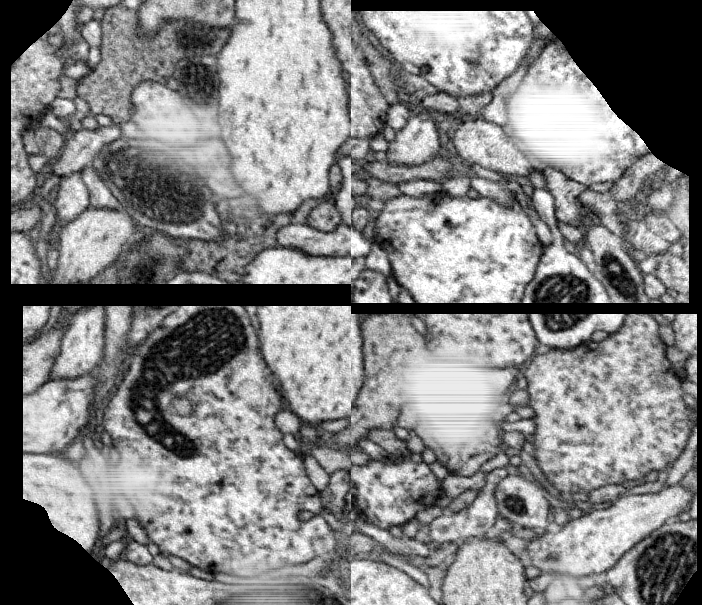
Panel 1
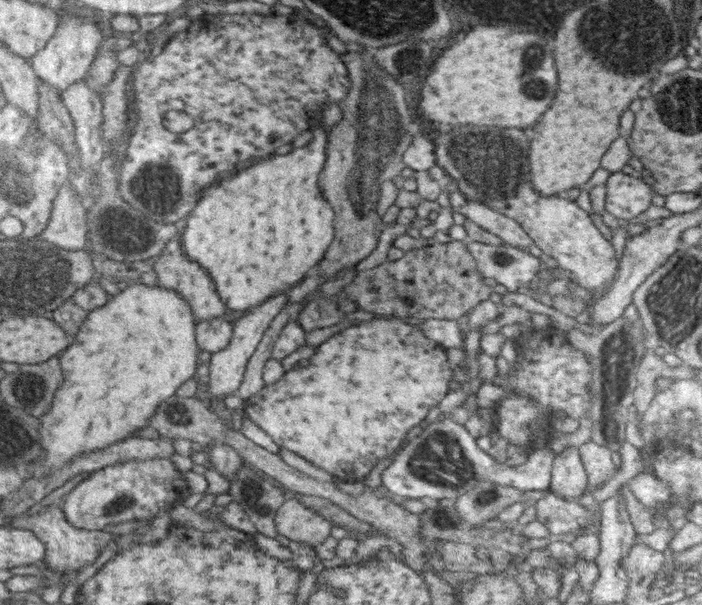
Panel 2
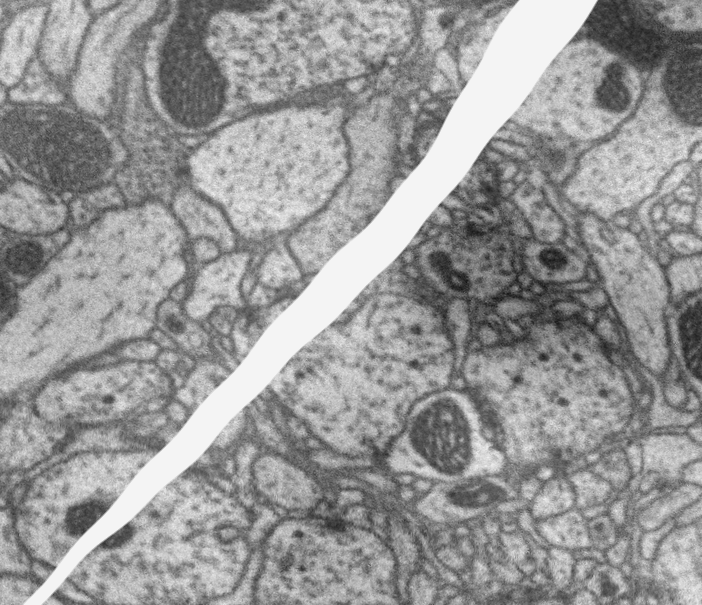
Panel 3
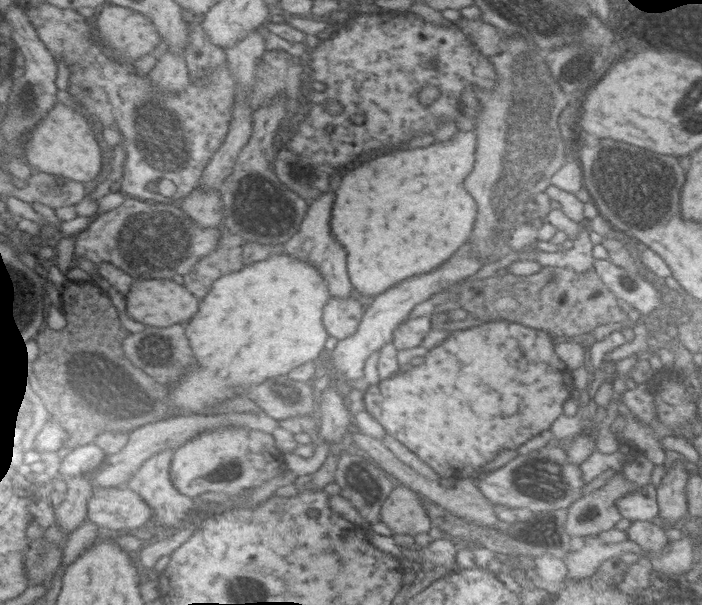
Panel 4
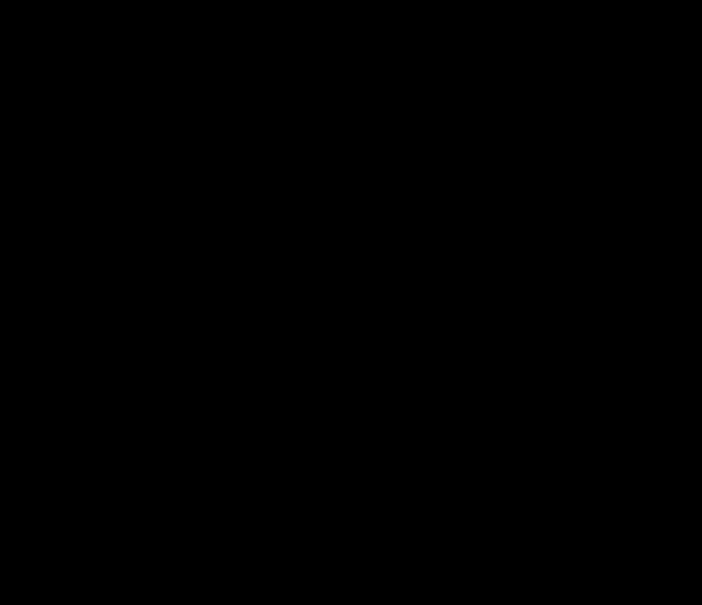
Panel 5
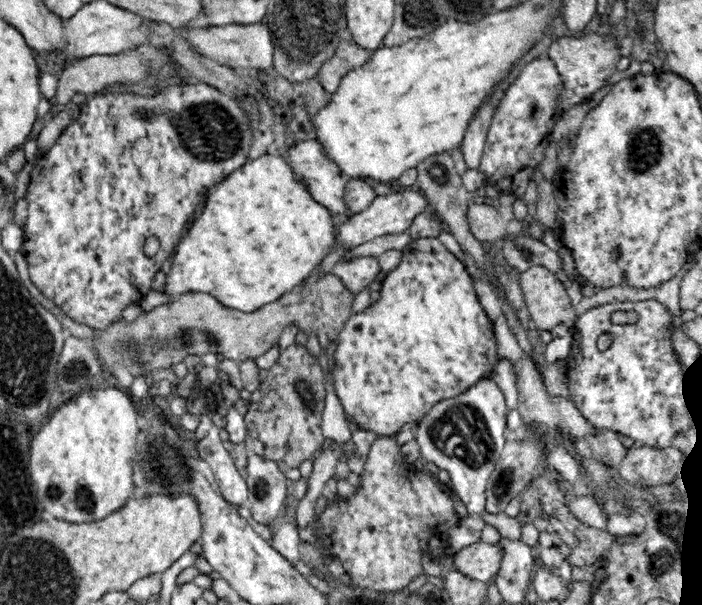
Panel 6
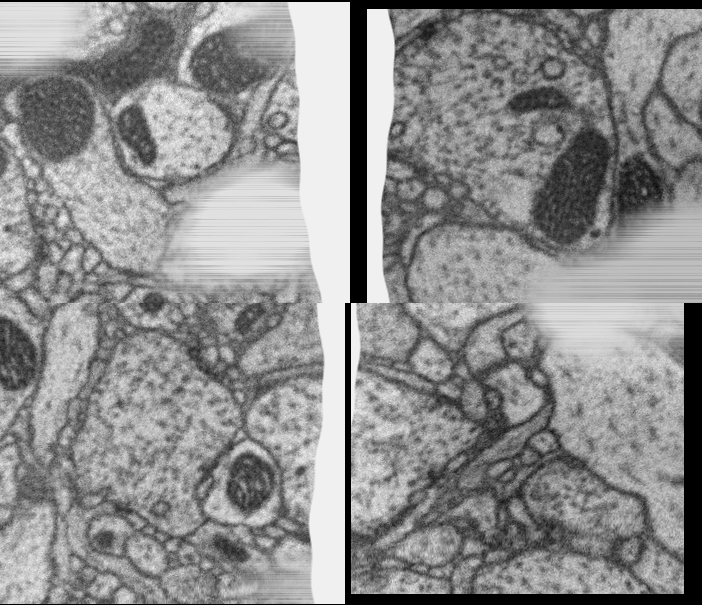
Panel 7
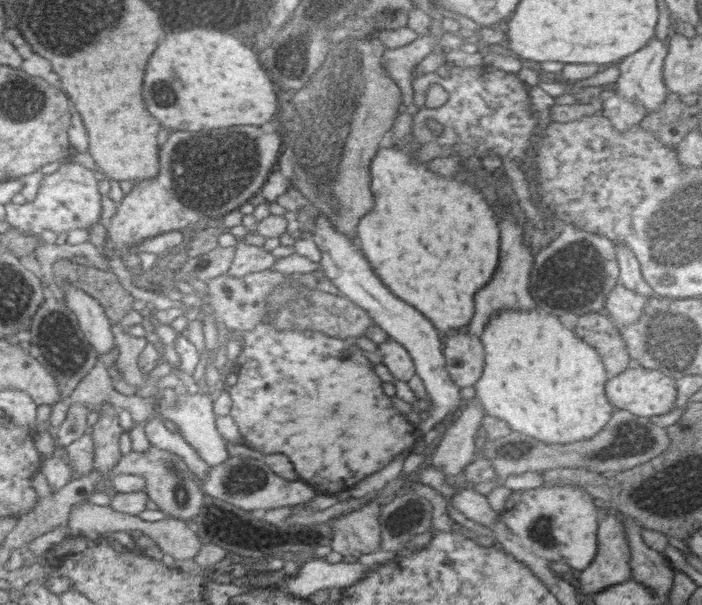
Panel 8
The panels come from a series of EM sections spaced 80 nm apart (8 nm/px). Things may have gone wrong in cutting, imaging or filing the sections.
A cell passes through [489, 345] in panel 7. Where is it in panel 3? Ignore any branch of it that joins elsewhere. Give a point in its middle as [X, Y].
[200, 218]

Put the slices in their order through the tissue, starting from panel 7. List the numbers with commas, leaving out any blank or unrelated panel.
7, 1, 3, 6, 2, 4, 8

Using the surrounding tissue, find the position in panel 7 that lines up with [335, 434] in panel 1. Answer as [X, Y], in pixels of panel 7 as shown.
[416, 215]

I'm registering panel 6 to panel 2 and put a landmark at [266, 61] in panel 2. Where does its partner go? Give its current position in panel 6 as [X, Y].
[77, 234]

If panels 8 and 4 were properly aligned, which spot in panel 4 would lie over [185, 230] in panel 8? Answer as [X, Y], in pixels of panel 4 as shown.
[645, 249]

